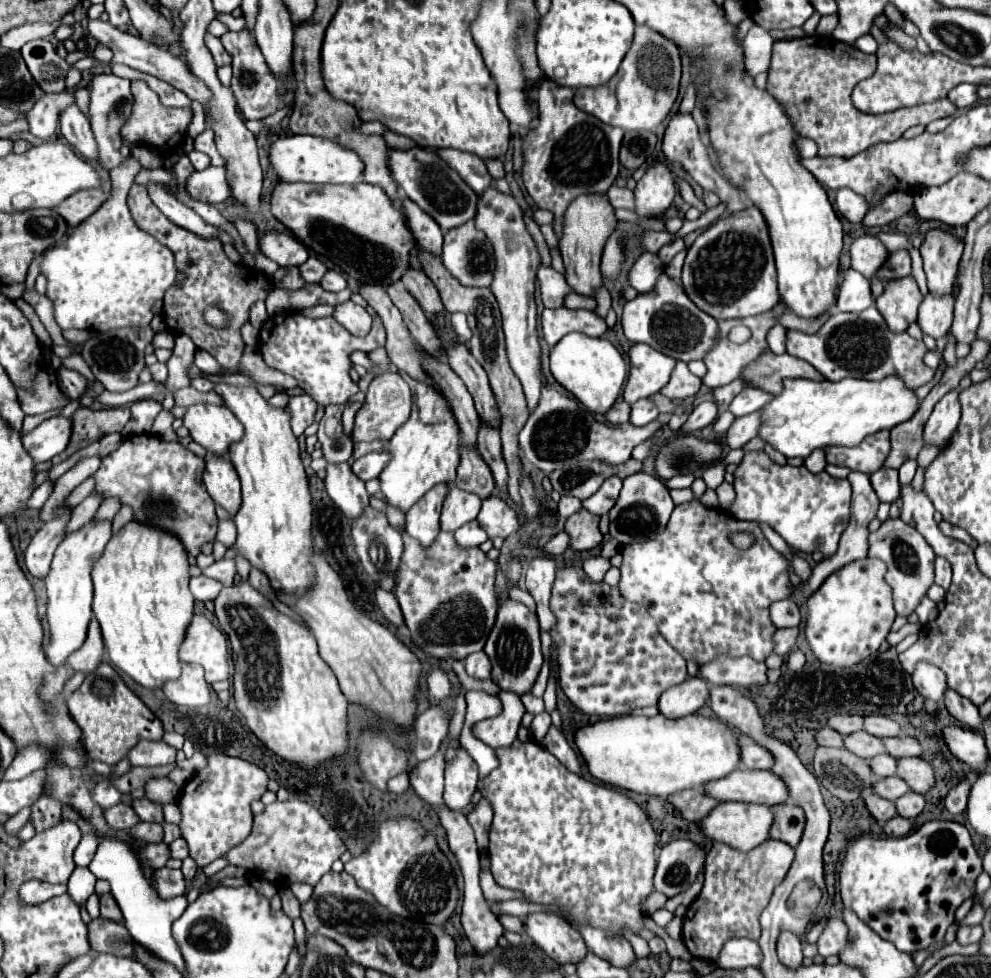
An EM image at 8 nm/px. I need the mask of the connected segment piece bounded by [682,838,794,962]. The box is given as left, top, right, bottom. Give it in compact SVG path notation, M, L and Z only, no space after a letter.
M766 840L750 852L740 852L728 844L712 842L706 854L704 888L688 906L682 918L682 942L694 958L714 962L722 944L730 938L760 938L760 914L770 902L772 890L780 884L794 860L794 848L782 840Z

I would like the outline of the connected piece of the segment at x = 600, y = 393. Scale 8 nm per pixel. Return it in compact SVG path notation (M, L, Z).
M572 332L564 336L552 350L550 350L550 370L568 392L572 392L590 412L606 414L610 406L620 396L620 390L624 386L628 366L618 352L618 348L604 340L604 338L590 338L582 336L578 332Z

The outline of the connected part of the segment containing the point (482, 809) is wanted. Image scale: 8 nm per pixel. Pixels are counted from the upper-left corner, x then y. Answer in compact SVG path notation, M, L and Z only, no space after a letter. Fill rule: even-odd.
M482 798L476 808L468 814L468 820L476 832L476 840L478 840L478 848L480 852L486 852L488 848L488 832L490 832L490 824L492 824L492 806L486 798Z

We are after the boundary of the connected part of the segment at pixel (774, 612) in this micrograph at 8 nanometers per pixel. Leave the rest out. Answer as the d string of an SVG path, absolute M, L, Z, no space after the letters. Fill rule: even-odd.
M790 598L780 600L780 602L772 602L770 604L770 618L776 628L794 628L800 624L798 606Z

